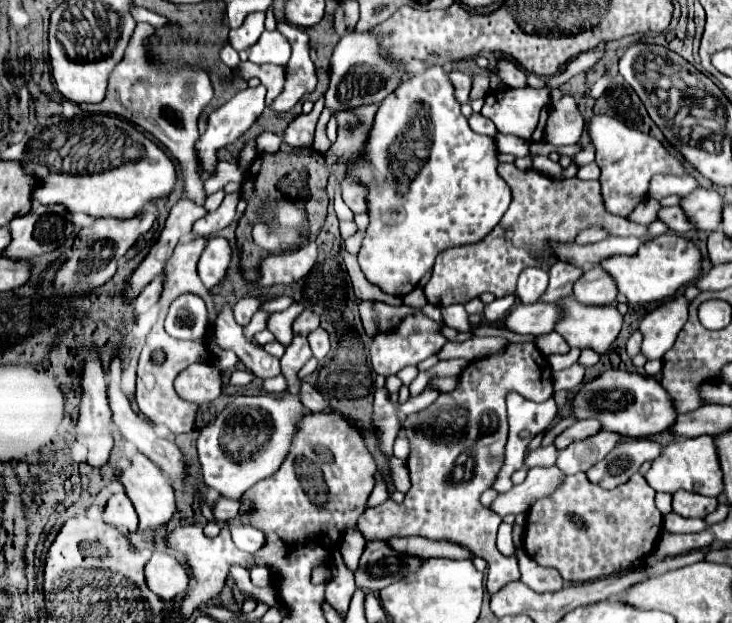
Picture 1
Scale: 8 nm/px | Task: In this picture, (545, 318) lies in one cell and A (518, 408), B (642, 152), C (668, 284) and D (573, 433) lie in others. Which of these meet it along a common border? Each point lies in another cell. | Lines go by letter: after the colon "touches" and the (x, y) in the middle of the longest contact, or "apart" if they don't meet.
A: apart
B: apart
C: apart
D: apart

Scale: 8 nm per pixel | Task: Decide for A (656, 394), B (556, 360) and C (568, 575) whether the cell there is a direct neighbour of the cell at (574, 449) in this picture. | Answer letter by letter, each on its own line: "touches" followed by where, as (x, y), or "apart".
A: touches (612, 431)
B: apart
C: touches (575, 473)

